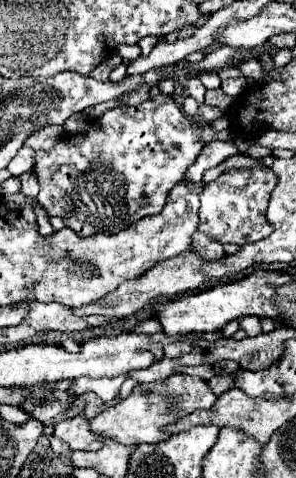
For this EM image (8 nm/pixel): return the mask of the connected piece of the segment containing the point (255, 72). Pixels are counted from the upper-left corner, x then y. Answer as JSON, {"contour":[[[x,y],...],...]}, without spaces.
{"contour":[[[248,58],[248,60],[242,60],[240,64],[234,64],[240,72],[242,72],[242,76],[244,78],[252,78],[252,80],[262,80],[262,76],[264,76],[264,72],[262,72],[262,68],[260,68],[260,64],[258,64],[258,60],[256,58]]]}

